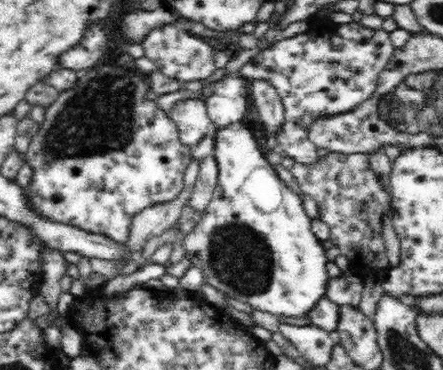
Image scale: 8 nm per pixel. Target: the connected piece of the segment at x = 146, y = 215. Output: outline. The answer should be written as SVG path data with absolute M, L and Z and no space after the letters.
M192 159L188 164L183 175L182 189L174 199L144 207L140 213L130 219L128 237L126 237L128 249L131 251L142 249L151 237L160 235L166 227L170 227L174 221L180 219L186 201L191 197L198 175L198 163L199 160Z

